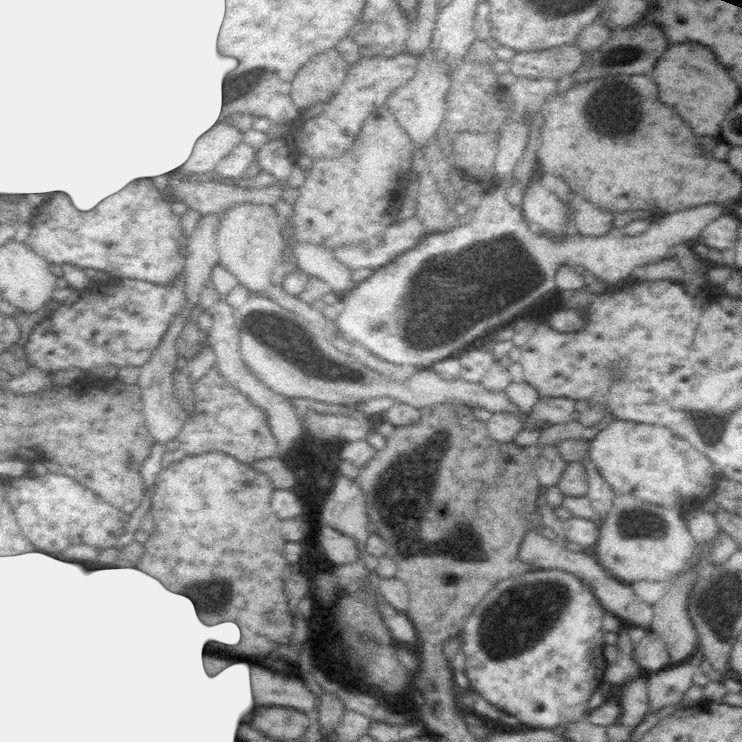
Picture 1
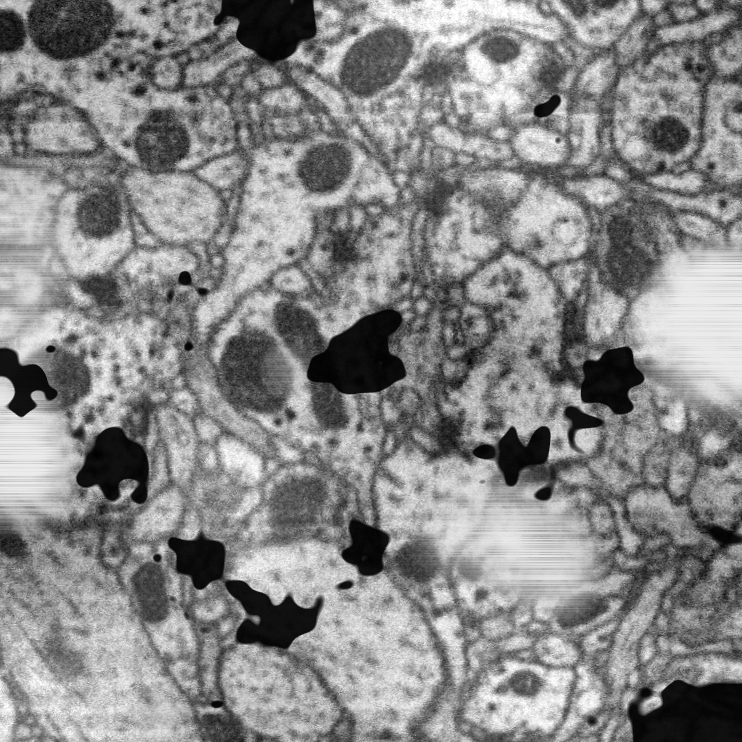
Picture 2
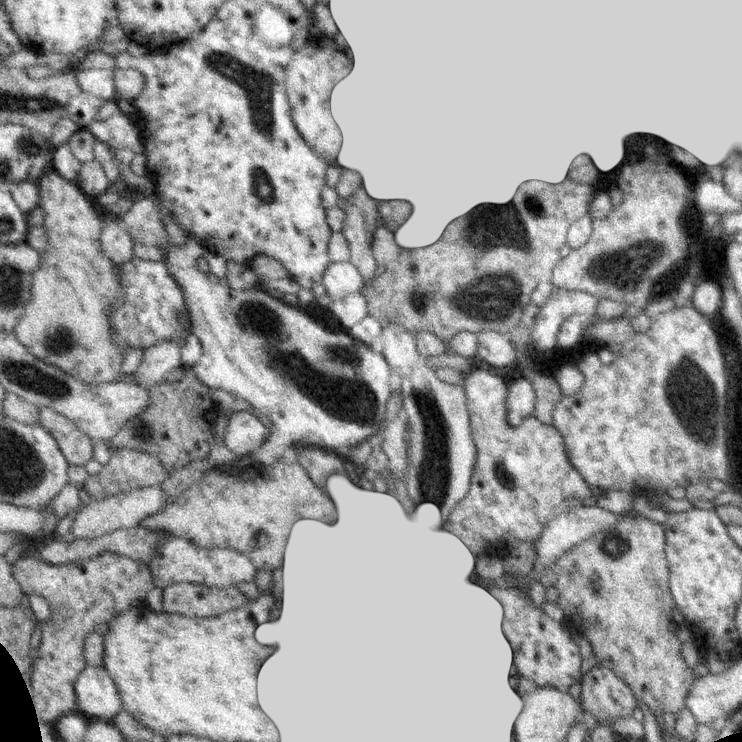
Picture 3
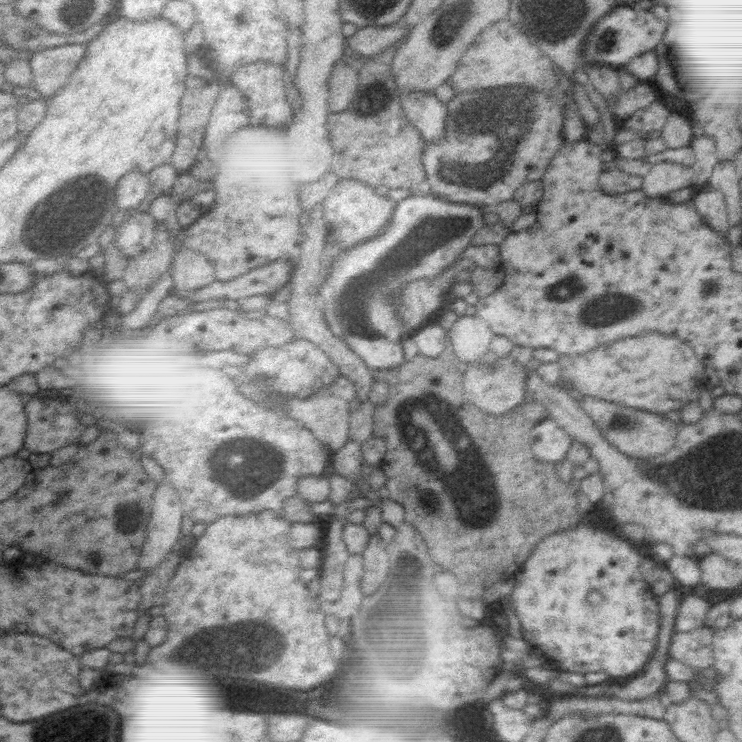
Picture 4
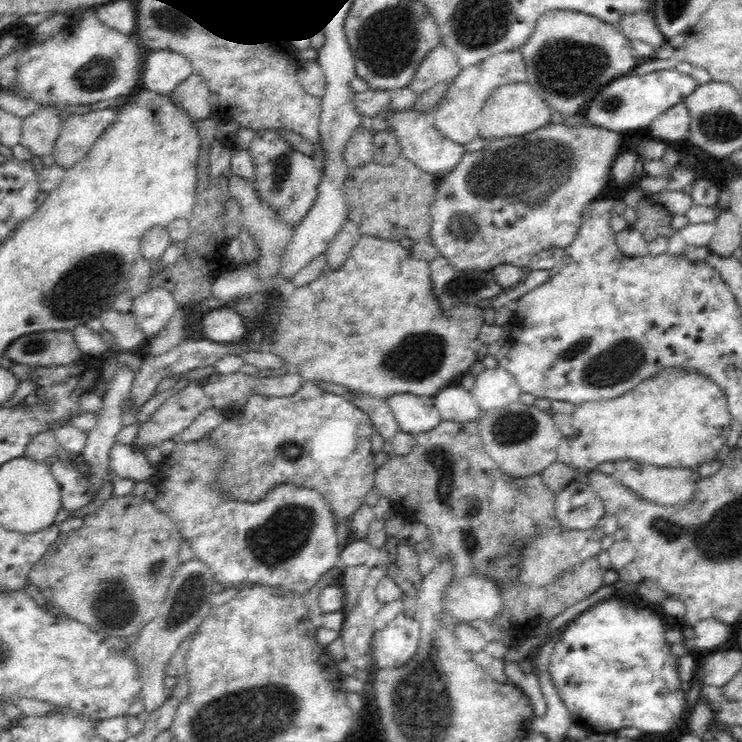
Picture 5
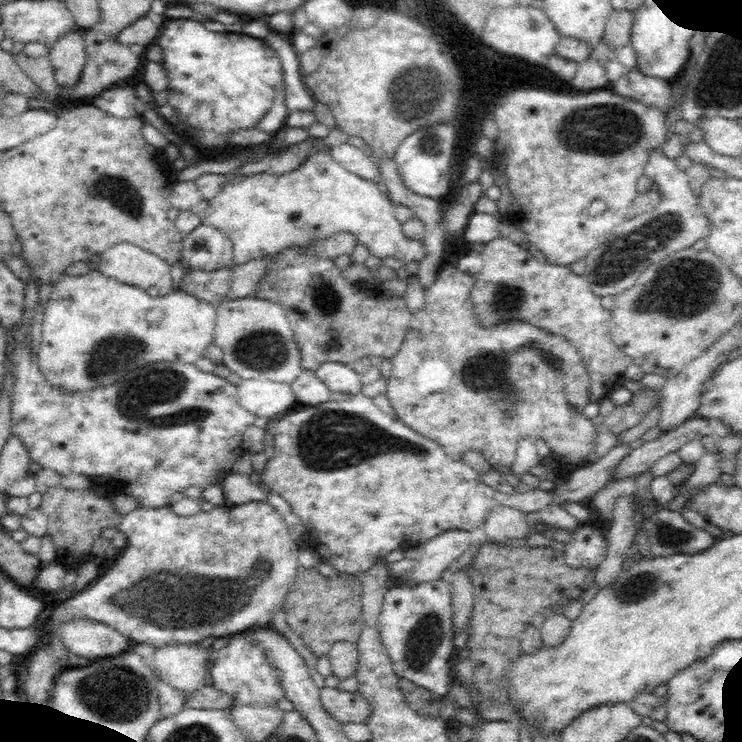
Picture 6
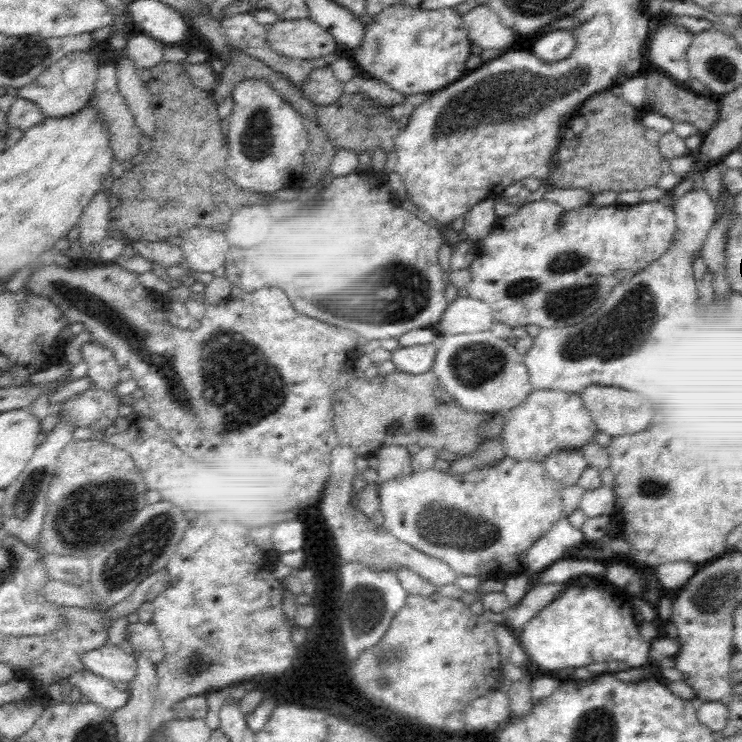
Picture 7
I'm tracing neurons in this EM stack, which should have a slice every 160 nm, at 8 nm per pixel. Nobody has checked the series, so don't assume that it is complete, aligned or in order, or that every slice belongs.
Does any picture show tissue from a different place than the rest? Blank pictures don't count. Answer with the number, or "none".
2

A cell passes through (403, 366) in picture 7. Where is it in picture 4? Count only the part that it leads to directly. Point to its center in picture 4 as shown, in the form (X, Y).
(427, 234)

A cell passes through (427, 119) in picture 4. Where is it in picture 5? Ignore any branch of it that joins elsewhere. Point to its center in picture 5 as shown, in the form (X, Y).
(421, 142)

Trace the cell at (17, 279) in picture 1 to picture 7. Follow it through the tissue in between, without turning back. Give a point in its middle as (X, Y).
(0, 448)

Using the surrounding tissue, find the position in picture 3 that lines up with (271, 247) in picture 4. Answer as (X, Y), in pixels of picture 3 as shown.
(304, 494)

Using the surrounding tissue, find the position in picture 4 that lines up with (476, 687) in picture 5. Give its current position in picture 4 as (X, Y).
(448, 626)

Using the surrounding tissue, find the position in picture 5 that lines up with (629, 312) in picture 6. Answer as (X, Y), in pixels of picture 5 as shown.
(161, 554)

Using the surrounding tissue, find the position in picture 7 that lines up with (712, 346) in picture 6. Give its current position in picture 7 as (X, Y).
(45, 475)

